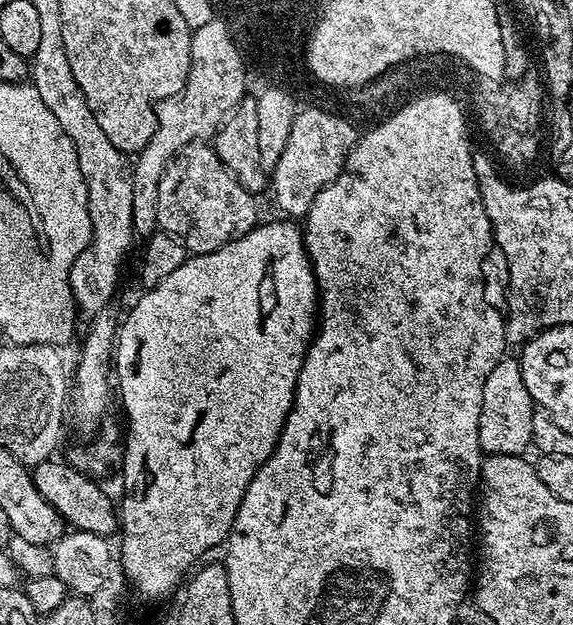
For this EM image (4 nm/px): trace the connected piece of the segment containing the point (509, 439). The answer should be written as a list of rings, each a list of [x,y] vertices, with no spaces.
[[[505,358],[490,370],[486,386],[482,389],[482,414],[478,422],[481,453],[490,456],[519,456],[527,453],[532,444],[530,422],[534,418],[534,405],[530,390],[522,380],[519,359]]]

